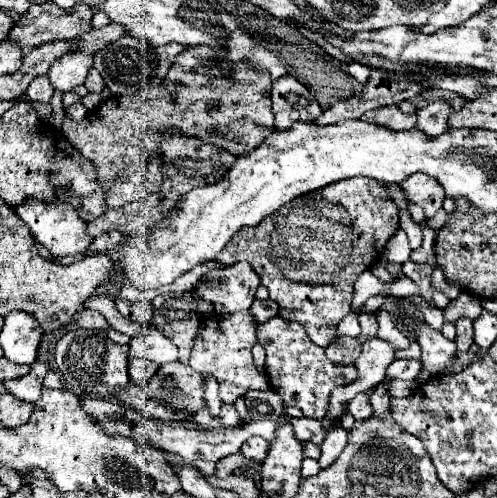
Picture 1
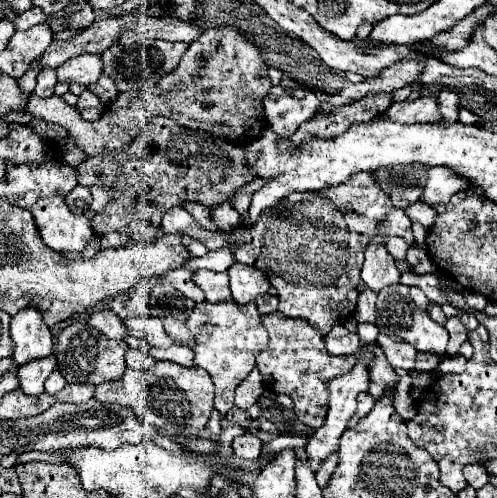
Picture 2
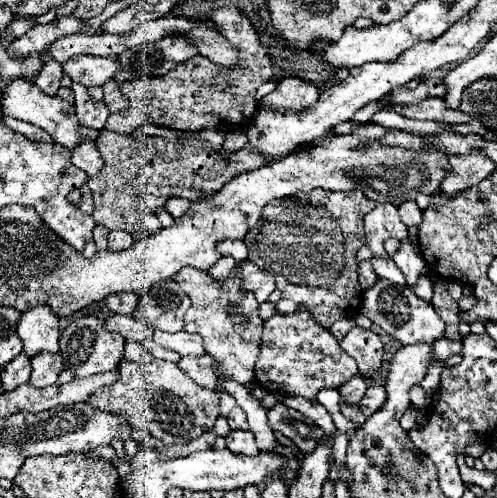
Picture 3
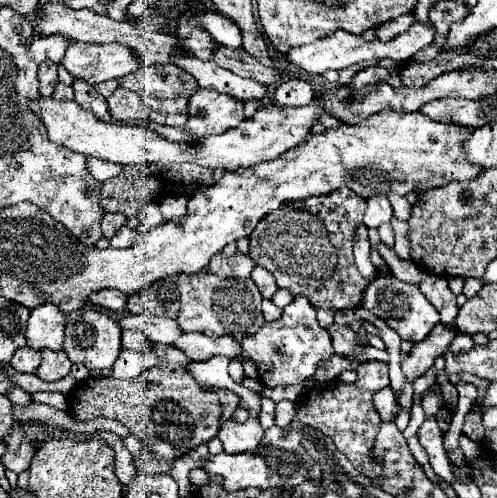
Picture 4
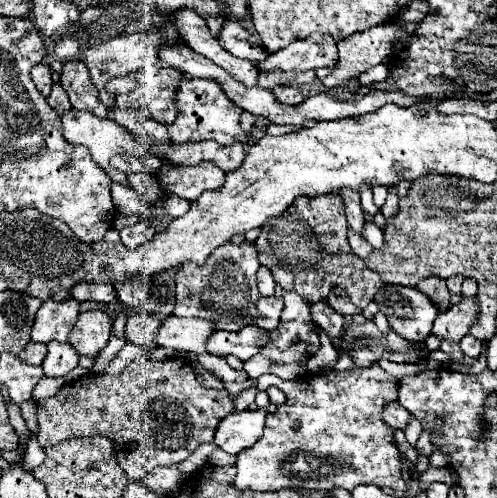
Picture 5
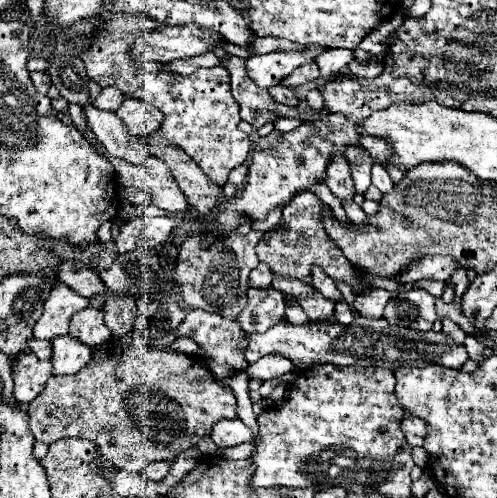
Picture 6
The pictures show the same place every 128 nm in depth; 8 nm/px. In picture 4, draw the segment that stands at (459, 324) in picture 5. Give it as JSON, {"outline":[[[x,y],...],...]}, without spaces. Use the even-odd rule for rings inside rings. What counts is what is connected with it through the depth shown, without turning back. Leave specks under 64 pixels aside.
{"outline":[[[440,322],[428,334],[426,340],[416,342],[414,348],[402,358],[402,372],[404,372],[406,380],[414,382],[420,376],[424,376],[428,372],[428,368],[432,368],[434,360],[448,350],[448,344],[452,342],[454,336],[456,336],[456,332]]]}

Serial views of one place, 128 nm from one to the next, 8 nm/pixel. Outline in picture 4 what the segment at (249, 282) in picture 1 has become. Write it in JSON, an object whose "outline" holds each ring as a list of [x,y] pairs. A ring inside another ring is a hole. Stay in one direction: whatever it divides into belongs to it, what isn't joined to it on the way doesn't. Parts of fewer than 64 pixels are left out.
{"outline":[[[256,266],[252,270],[252,280],[254,280],[254,284],[258,286],[258,290],[260,290],[260,294],[264,298],[272,298],[272,294],[278,290],[278,286],[274,282],[274,276],[266,268],[262,268],[262,266]]]}

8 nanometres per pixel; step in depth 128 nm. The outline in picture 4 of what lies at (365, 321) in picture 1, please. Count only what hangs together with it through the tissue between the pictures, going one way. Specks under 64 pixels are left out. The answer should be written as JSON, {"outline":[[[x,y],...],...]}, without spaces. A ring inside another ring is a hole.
{"outline":[[[360,226],[360,232],[356,232],[356,242],[354,242],[354,260],[360,270],[360,274],[366,280],[374,280],[378,276],[376,268],[370,262],[370,242],[368,242],[368,228]]]}

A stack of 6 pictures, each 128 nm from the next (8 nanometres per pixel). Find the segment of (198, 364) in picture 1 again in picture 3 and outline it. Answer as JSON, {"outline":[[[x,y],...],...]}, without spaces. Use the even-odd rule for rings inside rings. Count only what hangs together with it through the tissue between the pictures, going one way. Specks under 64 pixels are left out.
{"outline":[[[182,268],[174,280],[180,288],[190,296],[192,306],[186,312],[184,328],[186,332],[196,332],[204,338],[206,352],[216,360],[218,368],[218,396],[220,396],[220,412],[228,416],[234,408],[236,400],[224,388],[224,380],[232,378],[240,384],[250,384],[254,380],[254,364],[260,354],[260,332],[262,332],[262,318],[258,316],[258,300],[252,292],[240,288],[240,274],[234,270],[228,280],[216,282],[204,270],[196,268]]]}

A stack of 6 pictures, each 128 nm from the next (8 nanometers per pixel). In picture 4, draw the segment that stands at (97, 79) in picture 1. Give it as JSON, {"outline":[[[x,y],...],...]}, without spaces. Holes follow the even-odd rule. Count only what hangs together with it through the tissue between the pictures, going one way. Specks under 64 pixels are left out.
{"outline":[[[116,88],[112,92],[112,96],[108,98],[108,106],[110,106],[110,114],[126,124],[136,124],[138,120],[142,120],[142,116],[148,116],[140,98],[124,88]]]}

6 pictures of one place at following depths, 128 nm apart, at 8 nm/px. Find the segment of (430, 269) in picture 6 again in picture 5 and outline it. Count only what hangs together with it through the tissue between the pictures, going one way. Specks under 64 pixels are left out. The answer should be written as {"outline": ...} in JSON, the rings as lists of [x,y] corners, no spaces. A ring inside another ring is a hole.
{"outline":[[[430,276],[430,278],[424,278],[420,280],[420,284],[416,286],[420,292],[424,292],[436,306],[438,310],[446,312],[452,304],[450,304],[450,292],[446,288],[446,280],[442,278],[436,278],[436,276]]]}

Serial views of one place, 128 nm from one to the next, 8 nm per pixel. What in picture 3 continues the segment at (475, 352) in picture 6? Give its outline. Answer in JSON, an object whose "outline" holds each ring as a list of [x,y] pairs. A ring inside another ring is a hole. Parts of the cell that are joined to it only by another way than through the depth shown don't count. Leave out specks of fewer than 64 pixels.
{"outline":[[[440,338],[432,344],[432,352],[434,352],[434,360],[448,360],[450,356],[458,354],[462,350],[462,342],[452,342],[448,338]]]}

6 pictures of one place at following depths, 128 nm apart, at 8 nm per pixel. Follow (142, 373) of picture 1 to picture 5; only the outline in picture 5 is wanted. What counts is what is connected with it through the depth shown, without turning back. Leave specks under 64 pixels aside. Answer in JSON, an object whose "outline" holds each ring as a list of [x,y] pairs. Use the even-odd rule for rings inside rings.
{"outline":[[[134,314],[132,318],[128,318],[126,322],[126,340],[138,346],[154,346],[154,336],[156,330],[160,326],[160,320],[156,320],[154,316],[146,316],[146,314]]]}

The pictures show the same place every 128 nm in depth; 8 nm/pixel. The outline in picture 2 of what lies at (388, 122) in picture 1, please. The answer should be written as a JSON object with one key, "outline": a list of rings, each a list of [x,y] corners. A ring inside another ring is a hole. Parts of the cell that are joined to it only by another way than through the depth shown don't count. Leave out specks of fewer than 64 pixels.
{"outline":[[[420,96],[416,102],[396,102],[386,112],[380,112],[378,118],[396,122],[396,124],[414,124],[414,122],[436,122],[440,120],[436,96]]]}

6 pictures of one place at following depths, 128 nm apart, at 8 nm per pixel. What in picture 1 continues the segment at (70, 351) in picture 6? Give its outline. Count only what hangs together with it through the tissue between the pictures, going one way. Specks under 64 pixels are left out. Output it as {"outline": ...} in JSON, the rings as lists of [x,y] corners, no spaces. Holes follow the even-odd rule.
{"outline":[[[34,362],[32,368],[30,368],[30,372],[28,372],[26,376],[16,378],[16,380],[4,380],[2,384],[6,386],[6,390],[8,390],[12,396],[16,396],[16,398],[20,398],[20,400],[24,400],[24,402],[34,404],[34,402],[38,402],[38,398],[40,398],[42,380],[44,380],[46,372],[48,372],[48,364],[44,364],[44,362]]]}

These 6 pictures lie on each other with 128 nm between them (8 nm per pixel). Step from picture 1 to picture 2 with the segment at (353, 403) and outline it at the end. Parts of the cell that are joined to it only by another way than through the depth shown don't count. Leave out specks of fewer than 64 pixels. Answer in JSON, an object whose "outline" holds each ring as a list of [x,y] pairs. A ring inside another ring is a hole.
{"outline":[[[362,392],[362,394],[358,396],[358,410],[356,410],[356,414],[358,414],[360,418],[364,418],[364,416],[372,410],[372,406],[374,406],[372,396],[368,396],[368,392]]]}

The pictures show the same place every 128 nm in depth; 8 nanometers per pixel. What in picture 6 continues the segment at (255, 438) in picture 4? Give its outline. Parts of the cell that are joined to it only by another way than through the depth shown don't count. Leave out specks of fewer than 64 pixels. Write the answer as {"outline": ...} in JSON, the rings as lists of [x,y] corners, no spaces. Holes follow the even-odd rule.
{"outline":[[[240,418],[220,420],[218,424],[214,424],[210,438],[218,448],[232,448],[244,442],[254,442],[254,432]]]}

